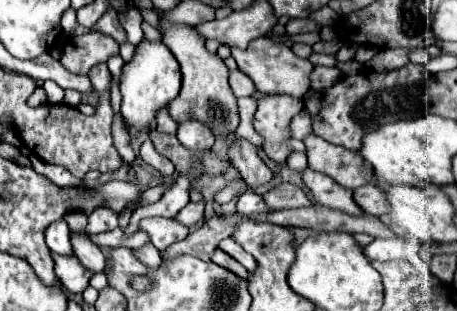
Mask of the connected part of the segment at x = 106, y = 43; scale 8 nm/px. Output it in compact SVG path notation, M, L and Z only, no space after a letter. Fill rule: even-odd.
M90 30L88 34L80 34L80 36L74 36L70 38L64 46L62 46L62 56L60 56L60 64L70 70L70 72L76 72L76 74L88 74L90 68L94 64L100 64L100 62L106 62L112 54L118 54L118 42L102 32L96 32L96 30Z

